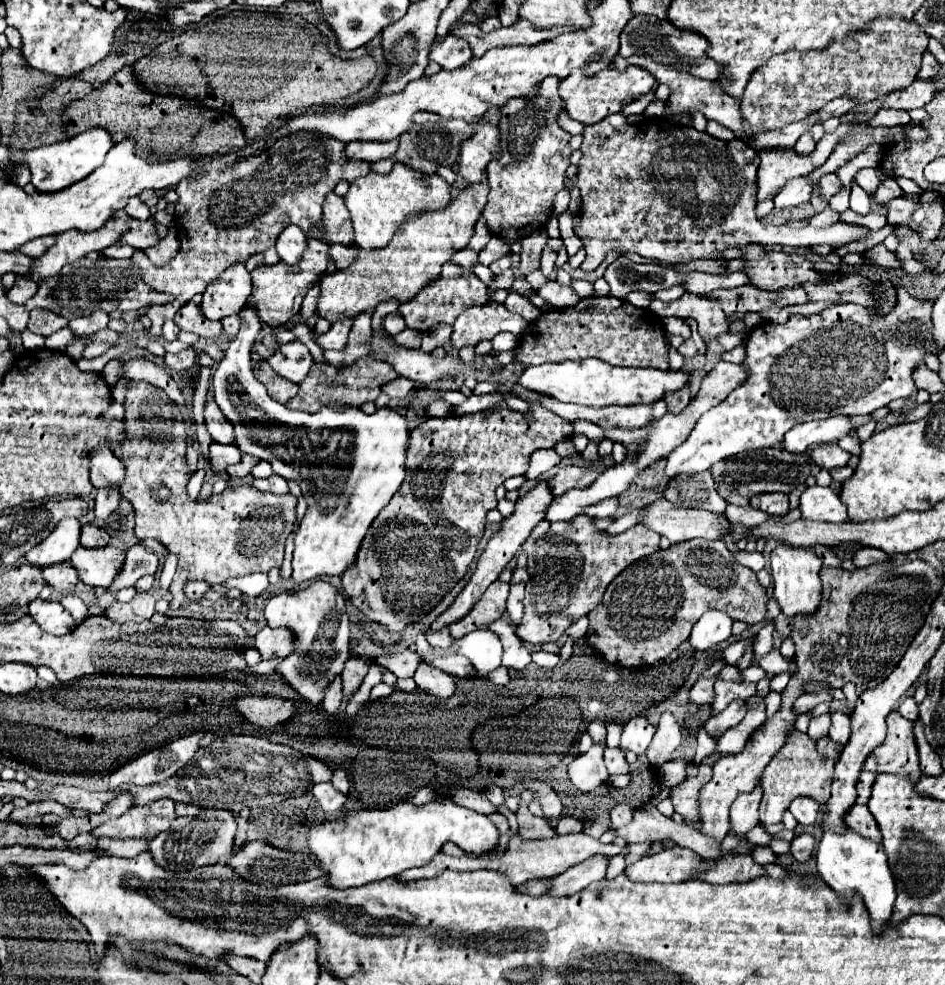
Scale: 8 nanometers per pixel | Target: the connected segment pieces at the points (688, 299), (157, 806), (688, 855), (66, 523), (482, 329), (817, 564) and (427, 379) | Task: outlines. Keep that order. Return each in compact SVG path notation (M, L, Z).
M683 293L681 299L663 303L663 301L653 301L649 307L655 315L659 317L693 317L699 323L699 335L701 339L709 345L717 335L729 331L727 327L727 317L721 311L721 305L713 299L705 299L701 295L691 295Z
M159 799L151 805L133 805L122 816L110 819L91 833L95 837L113 839L149 837L153 839L161 831L167 831L175 819L175 803L171 799Z
M671 847L661 853L655 853L651 857L643 857L635 863L631 863L625 873L631 881L637 883L683 883L683 881L695 881L699 875L703 875L711 867L711 861L699 857L691 849L683 847Z
M61 519L53 533L43 539L37 547L33 547L25 559L31 565L47 567L55 563L65 563L71 559L73 551L79 547L79 537L81 537L81 527L83 523L79 519Z
M493 301L489 305L469 307L467 311L463 311L453 325L451 343L453 343L453 349L459 351L467 347L467 341L475 341L473 345L477 345L479 341L485 339L485 335L491 335L493 339L501 331L511 331L513 335L519 337L525 331L525 327L527 327L527 321L521 315L511 313L503 305Z
M777 545L771 553L771 575L773 575L773 597L781 607L781 613L787 617L809 617L817 611L821 603L821 559L815 555L813 547L789 547L789 545Z
M371 337L371 353L385 353L395 371L417 383L431 383L451 373L463 373L465 363L455 355L445 355L443 359L435 359L421 349L405 349L395 345L391 339Z

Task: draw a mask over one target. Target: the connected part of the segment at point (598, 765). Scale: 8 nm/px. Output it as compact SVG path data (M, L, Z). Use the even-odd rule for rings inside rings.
M593 745L585 755L579 755L571 763L571 781L581 791L593 791L607 783L609 773L603 763L603 745Z

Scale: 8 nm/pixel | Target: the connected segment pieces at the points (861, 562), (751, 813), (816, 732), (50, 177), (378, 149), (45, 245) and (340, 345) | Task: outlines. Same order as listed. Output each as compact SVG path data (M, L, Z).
M859 547L853 551L853 563L857 567L867 567L871 563L887 563L889 555L885 551L877 551L873 547Z
M757 785L751 793L745 793L745 795L739 795L733 805L731 805L731 817L729 817L729 823L731 823L731 829L729 833L733 833L735 837L741 837L745 839L745 835L755 827L759 825L759 801L761 801L761 787Z
M827 713L827 715L819 715L819 717L813 717L811 719L811 723L809 723L809 737L811 739L821 739L821 737L825 737L827 735L827 731L829 731L829 727L831 727L831 715Z
M89 129L85 133L79 133L71 139L43 145L37 149L24 150L24 157L27 157L27 165L31 169L31 183L37 189L37 193L57 193L81 179L85 179L93 169L97 169L109 149L113 147L111 135L103 129Z
M391 139L389 143L347 143L345 147L345 153L351 157L351 159L361 159L361 161L369 161L369 163L375 163L379 159L389 159L393 157L393 153L397 151L397 145L399 145L399 139Z
M39 237L39 239L31 239L25 245L21 245L17 251L27 255L27 257L39 257L43 255L51 245L55 243L55 237Z
M352 319L337 321L331 325L331 329L325 335L313 337L313 341L321 347L321 349L335 349L335 351L343 351L348 342L348 335L353 324Z

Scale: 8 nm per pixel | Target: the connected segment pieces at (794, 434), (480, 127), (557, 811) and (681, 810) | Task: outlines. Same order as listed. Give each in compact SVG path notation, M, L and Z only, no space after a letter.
M829 417L823 421L809 421L795 425L789 433L785 433L781 449L789 453L803 453L811 445L821 445L821 443L831 443L841 439L843 435L851 433L851 421L849 417Z
M479 119L477 123L473 123L473 129L475 129L475 135L461 143L459 173L463 175L465 181L469 181L469 183L479 183L479 181L483 179L485 167L487 167L493 159L499 159L499 127L493 125L493 123L489 123L489 121Z
M533 780L527 785L527 789L537 789L537 801L541 801L543 813L547 819L561 819L563 817L561 797L549 785Z
M701 763L699 765L699 775L693 779L687 779L685 783L679 785L679 789L671 791L671 799L675 805L675 811L683 817L683 821L693 827L699 829L701 825L701 817L699 817L699 791L705 783L709 783L713 775L713 769L709 763Z

